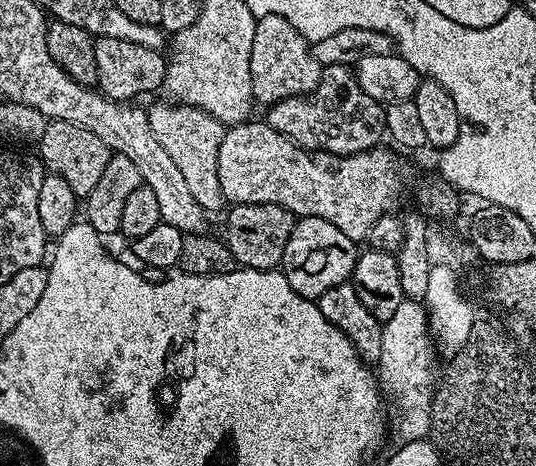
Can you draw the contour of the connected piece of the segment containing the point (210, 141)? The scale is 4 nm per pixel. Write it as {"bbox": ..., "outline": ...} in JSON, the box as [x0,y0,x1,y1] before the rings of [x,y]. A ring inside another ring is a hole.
{"bbox":[147,100,226,212],"outline":[[[168,100],[163,101],[157,106],[147,107],[150,128],[154,128],[154,136],[158,136],[158,141],[162,144],[162,148],[166,148],[170,160],[178,164],[178,172],[182,172],[194,200],[198,200],[204,211],[212,212],[226,202],[216,175],[216,161],[219,149],[222,148],[226,127],[224,123],[204,110],[173,104]]]}

